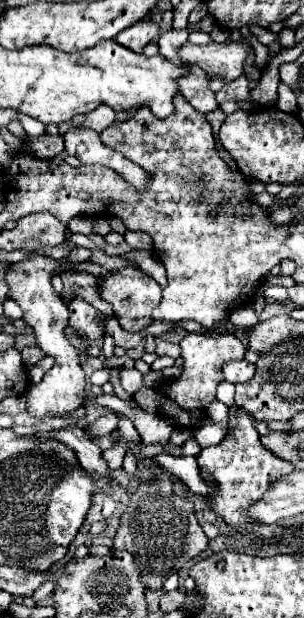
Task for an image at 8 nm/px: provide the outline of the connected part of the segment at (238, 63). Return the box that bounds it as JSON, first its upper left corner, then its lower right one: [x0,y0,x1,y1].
[180,38,252,82]

